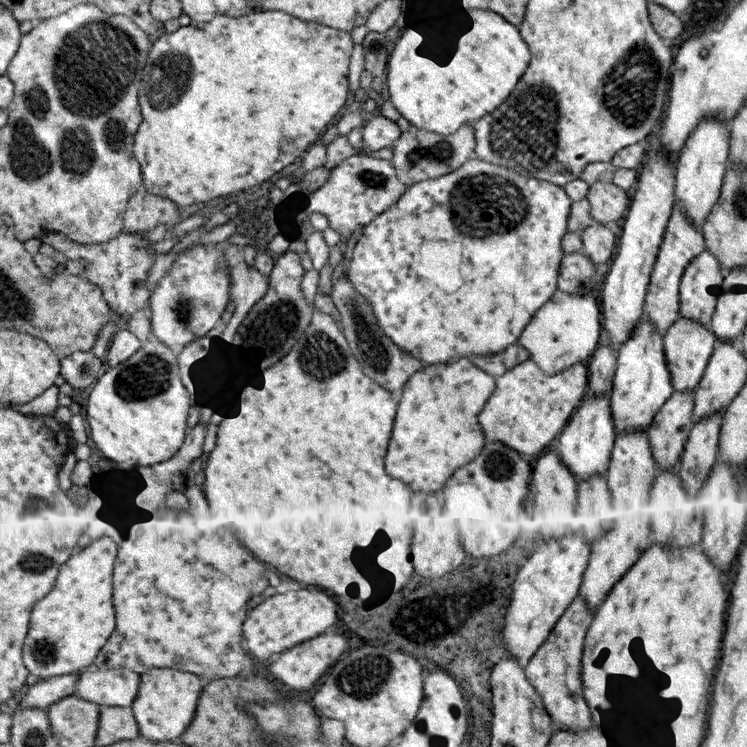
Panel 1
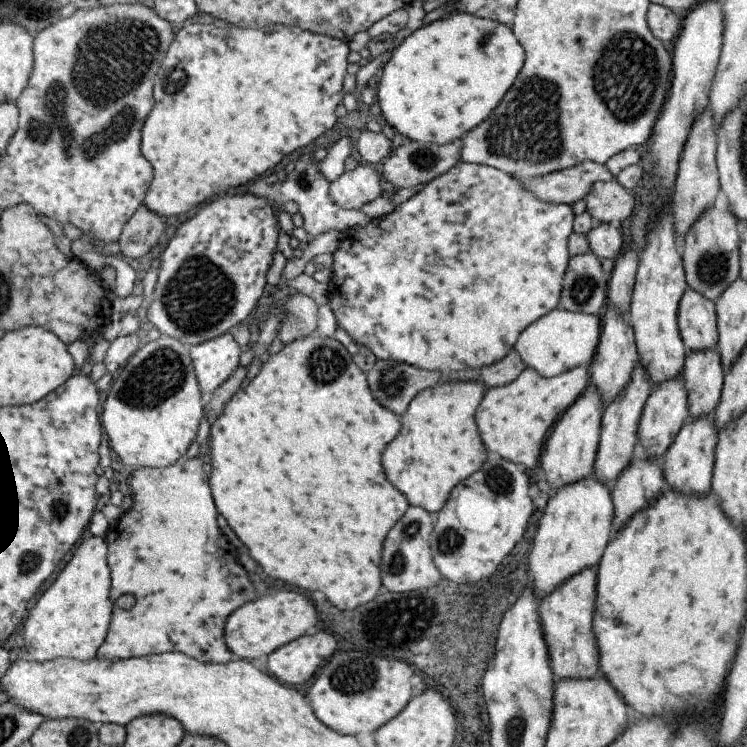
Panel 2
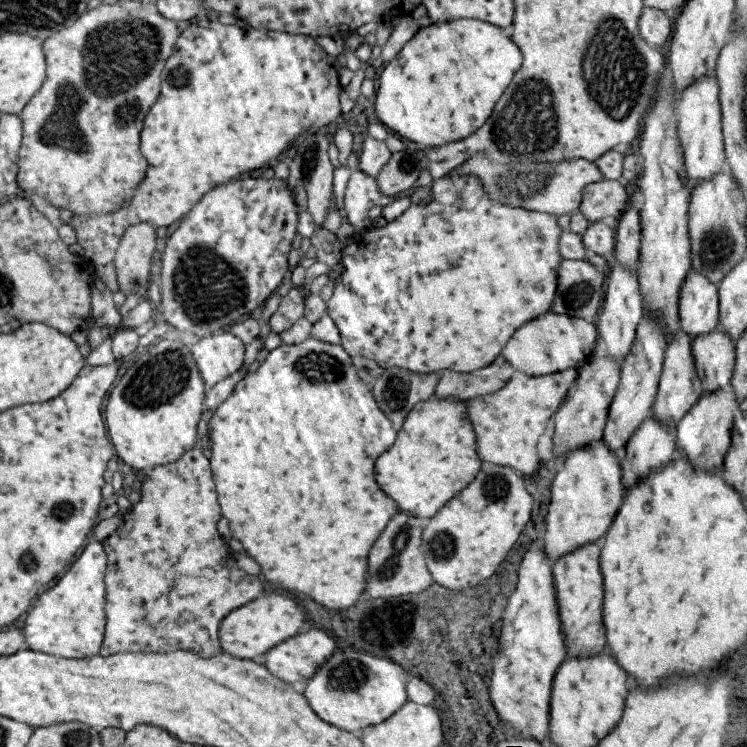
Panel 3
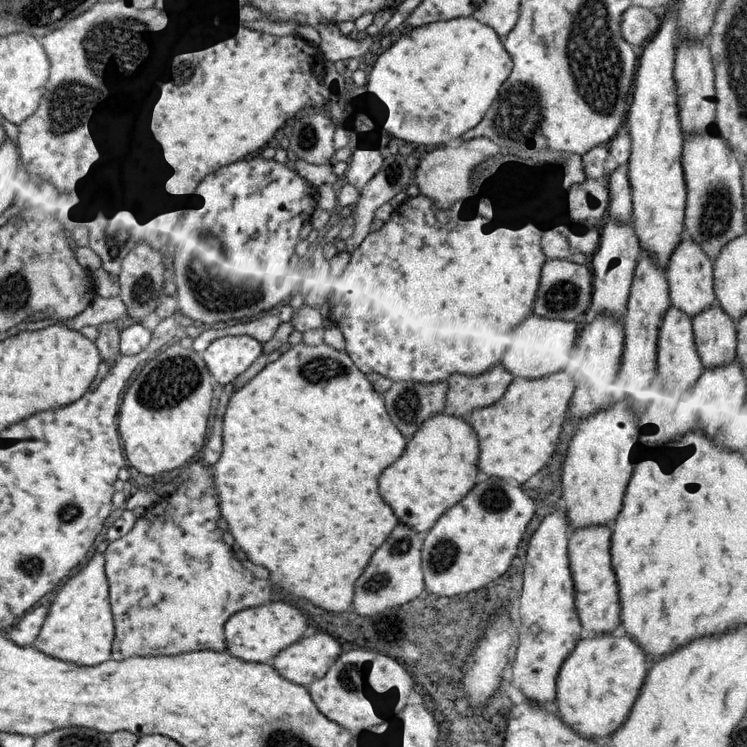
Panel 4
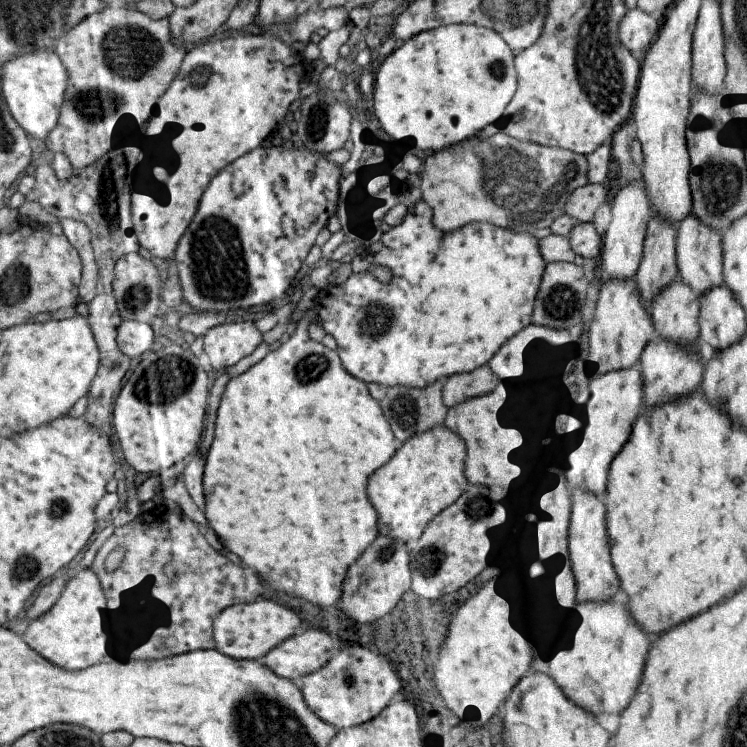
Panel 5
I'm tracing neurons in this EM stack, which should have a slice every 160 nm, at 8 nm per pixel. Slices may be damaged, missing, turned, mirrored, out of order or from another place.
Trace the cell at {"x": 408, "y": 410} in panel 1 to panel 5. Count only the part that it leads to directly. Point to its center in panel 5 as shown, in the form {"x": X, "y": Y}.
{"x": 427, "y": 473}

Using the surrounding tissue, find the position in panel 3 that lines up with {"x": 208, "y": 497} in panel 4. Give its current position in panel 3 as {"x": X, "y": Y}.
{"x": 200, "y": 494}

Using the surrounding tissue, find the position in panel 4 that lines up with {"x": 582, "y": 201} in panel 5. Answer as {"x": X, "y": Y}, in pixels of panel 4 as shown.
{"x": 574, "y": 198}

